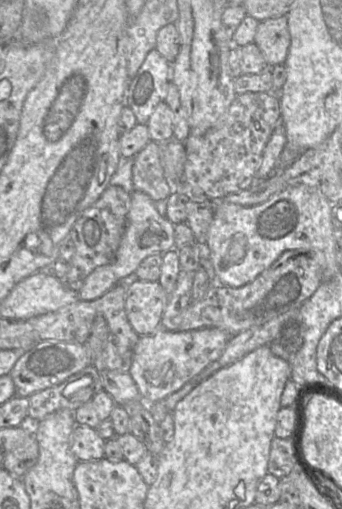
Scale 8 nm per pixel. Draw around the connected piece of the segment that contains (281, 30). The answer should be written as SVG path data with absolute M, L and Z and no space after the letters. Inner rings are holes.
M287 16L259 22L254 43L261 51L269 68L284 64L291 45Z

